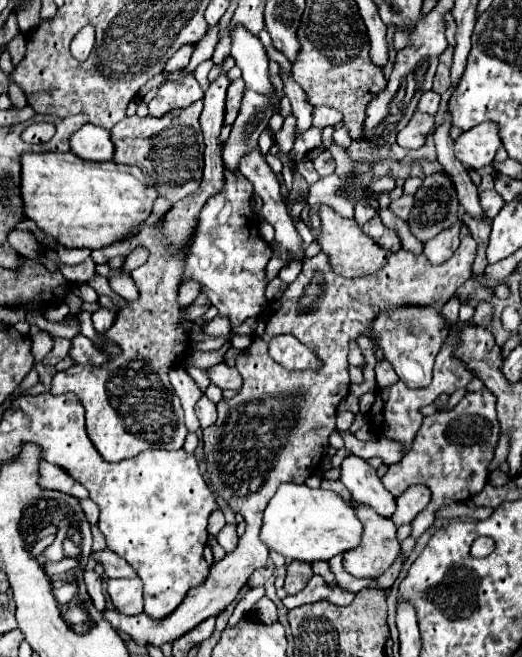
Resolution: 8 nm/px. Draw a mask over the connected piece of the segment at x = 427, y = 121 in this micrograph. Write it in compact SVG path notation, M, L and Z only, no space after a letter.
M415 111L407 127L397 135L397 145L405 149L419 149L433 129L435 129L435 117Z

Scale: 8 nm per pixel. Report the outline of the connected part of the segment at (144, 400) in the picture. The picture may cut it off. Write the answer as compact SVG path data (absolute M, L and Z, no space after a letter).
M227 73L219 75L205 91L205 107L201 113L201 131L205 135L205 171L203 183L197 193L181 199L163 217L159 227L147 225L139 231L135 239L113 243L91 252L96 264L106 264L116 256L129 255L135 247L147 247L149 259L145 265L131 273L137 283L139 299L129 301L119 309L115 325L103 333L103 339L115 343L121 353L109 355L107 363L95 365L73 365L53 377L51 395L75 393L79 395L87 411L87 433L97 451L105 461L123 461L139 455L145 449L181 449L187 437L187 427L183 419L183 409L179 397L169 383L169 369L181 365L189 353L189 335L181 329L183 305L177 301L179 287L183 283L183 255L191 235L195 235L195 223L199 221L199 211L203 203L223 191L223 161L221 161L221 127L225 117L225 95L229 87Z

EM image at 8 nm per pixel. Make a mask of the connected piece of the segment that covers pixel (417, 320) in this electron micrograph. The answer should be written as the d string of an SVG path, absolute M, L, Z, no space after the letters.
M399 307L373 321L373 337L393 365L397 377L411 389L427 387L433 379L433 363L447 337L447 321L433 307Z

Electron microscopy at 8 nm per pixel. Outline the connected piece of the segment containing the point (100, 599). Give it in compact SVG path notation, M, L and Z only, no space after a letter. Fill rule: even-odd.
M85 571L83 577L85 577L83 581L87 585L87 593L89 593L91 601L95 603L97 611L105 611L105 597L101 593L101 577L95 571Z

